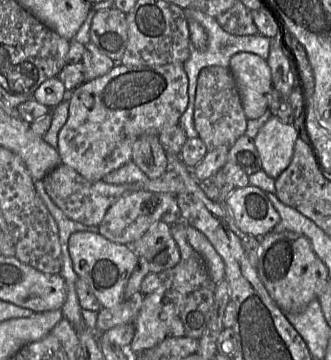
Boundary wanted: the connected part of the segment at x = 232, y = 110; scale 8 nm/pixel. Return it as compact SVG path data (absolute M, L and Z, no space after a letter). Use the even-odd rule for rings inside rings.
M216 65L203 68L197 79L194 126L208 151L223 145L231 147L239 137L245 134L247 120L239 90L230 69Z

